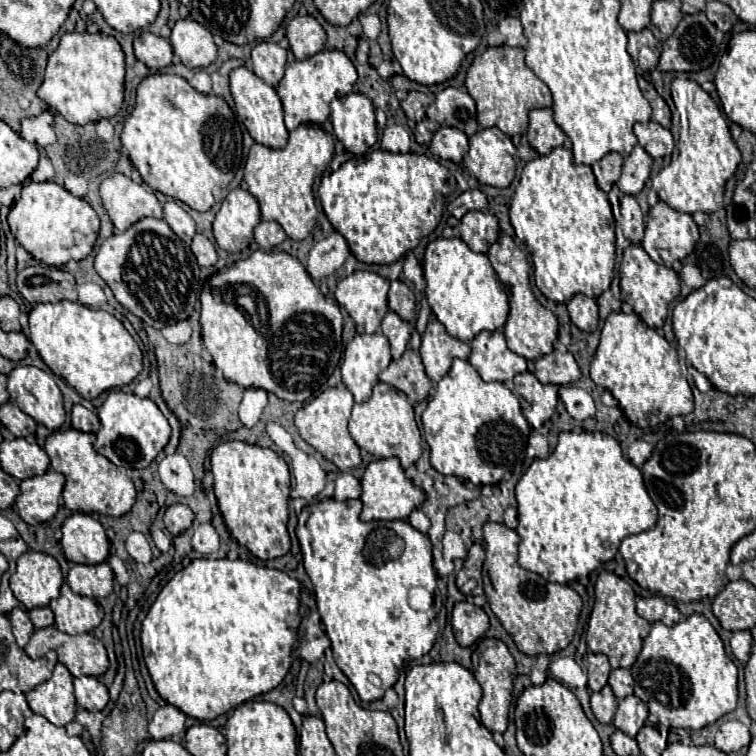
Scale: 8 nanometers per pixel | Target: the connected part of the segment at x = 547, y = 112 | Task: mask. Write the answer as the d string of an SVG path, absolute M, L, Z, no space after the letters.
M535 108L529 112L529 132L527 132L529 144L539 154L549 154L551 150L563 146L571 148L571 140L567 134L555 124L553 110L551 108Z

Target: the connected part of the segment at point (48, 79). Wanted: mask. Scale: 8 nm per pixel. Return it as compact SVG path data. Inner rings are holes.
M101 32L63 34L59 48L49 56L43 84L37 92L71 124L89 124L115 116L125 94L125 54L113 36Z

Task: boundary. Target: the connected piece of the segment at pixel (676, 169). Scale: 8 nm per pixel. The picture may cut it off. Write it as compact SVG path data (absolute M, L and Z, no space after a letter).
M676 77L671 84L671 96L680 115L679 142L672 153L669 166L651 179L652 187L658 197L677 212L717 212L723 208L725 184L741 162L739 148L729 134L719 106L697 82Z

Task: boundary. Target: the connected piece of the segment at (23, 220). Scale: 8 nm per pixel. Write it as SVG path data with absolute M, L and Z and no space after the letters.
M23 182L21 200L9 212L9 226L17 242L37 260L49 266L65 266L69 260L83 260L91 254L99 236L99 216L83 200L55 182Z

